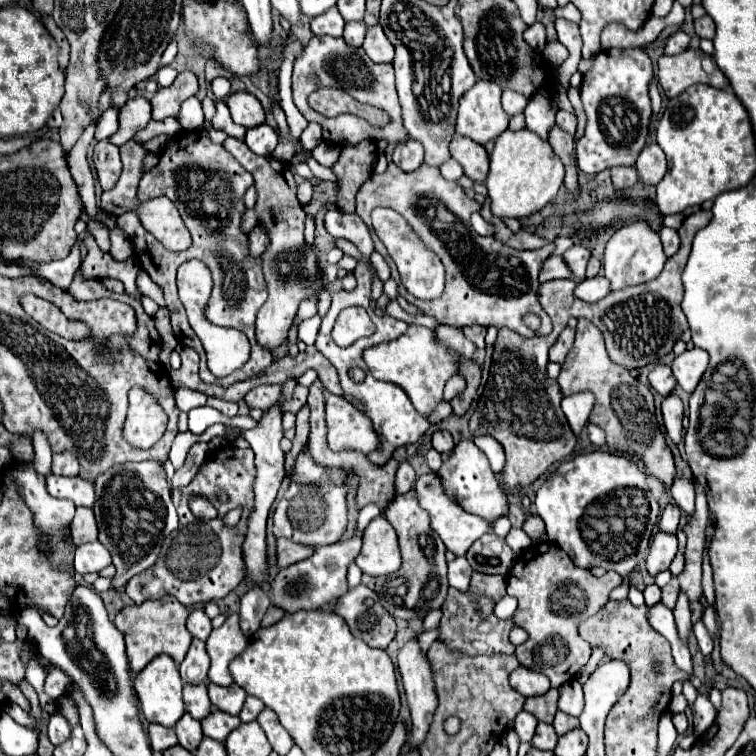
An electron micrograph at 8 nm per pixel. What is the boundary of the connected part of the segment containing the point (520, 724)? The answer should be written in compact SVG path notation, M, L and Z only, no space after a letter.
M522 710L514 718L514 730L518 732L518 736L520 736L522 742L530 742L532 740L534 730L536 730L536 724L538 724L538 720L530 712L526 712L526 710Z

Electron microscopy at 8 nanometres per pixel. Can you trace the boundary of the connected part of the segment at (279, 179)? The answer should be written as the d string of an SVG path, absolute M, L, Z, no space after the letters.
M226 138L224 144L226 144L226 150L252 174L257 192L254 210L260 218L260 226L266 228L270 236L270 246L262 254L262 260L264 260L262 268L268 284L268 300L264 302L264 306L258 310L258 316L256 316L256 340L262 348L274 350L280 344L284 344L284 338L288 336L292 320L298 312L300 300L320 290L320 278L316 268L316 248L304 244L302 232L304 232L306 214L296 198L296 182L288 164L282 164L280 160L274 160L274 158L262 158L254 154L244 142L234 138Z

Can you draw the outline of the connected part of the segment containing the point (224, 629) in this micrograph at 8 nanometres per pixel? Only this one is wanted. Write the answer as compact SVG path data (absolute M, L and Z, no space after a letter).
M232 614L226 618L226 622L220 628L214 628L212 634L206 640L206 652L212 660L208 678L214 684L230 686L232 676L228 672L230 660L234 660L242 650L250 644L250 640L242 634L238 626L238 614Z

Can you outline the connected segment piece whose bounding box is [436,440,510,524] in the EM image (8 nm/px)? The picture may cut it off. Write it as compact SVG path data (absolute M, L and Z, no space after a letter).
M462 440L460 444L456 444L450 458L440 466L440 470L436 474L442 482L444 494L450 500L454 500L460 508L464 508L466 512L476 514L476 516L488 520L490 524L494 524L502 516L508 516L510 506L508 506L506 490L498 482L496 474L490 470L486 454L472 440Z

